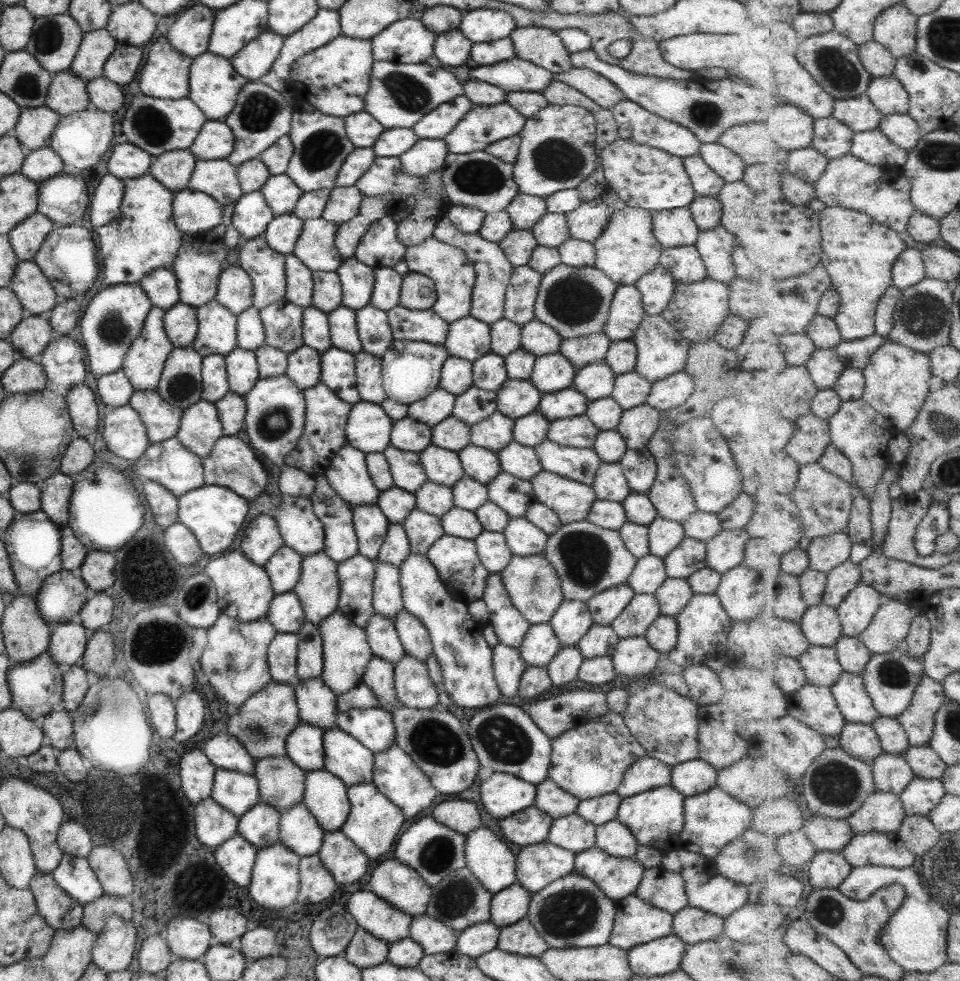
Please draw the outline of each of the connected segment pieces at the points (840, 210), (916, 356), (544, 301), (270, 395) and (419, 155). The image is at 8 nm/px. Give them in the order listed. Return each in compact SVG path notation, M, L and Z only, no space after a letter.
M828 207L820 212L821 255L833 282L833 288L842 299L842 309L834 318L844 340L857 341L873 336L876 330L876 311L879 302L894 285L892 270L895 262L907 248L903 236L889 226L877 222L867 213L844 207Z
M887 339L862 371L866 375L866 392L862 399L886 415L899 432L909 430L930 393L929 382L934 376L930 355Z
M558 264L541 275L534 301L534 319L551 327L562 339L603 332L616 284L593 267Z
M279 375L258 378L242 398L246 404L243 429L247 433L249 444L282 468L284 458L296 448L296 442L304 431L305 403L302 390L285 375Z
M418 139L407 152L398 157L401 172L415 178L425 177L442 169L447 154L447 145L443 139Z

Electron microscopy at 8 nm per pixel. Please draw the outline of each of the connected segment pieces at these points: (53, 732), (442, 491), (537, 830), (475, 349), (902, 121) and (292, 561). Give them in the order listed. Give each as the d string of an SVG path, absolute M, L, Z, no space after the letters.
M60 708L57 712L54 710L38 721L45 742L57 750L69 748L74 744L71 717L69 712L61 710Z
M427 480L413 493L413 496L415 496L415 509L433 516L443 516L454 507L450 487Z
M529 806L501 820L501 838L517 844L517 848L546 840L553 819L542 810Z
M470 315L448 325L443 346L448 356L455 356L473 362L490 353L490 325L479 322Z
M909 113L884 116L880 129L895 144L908 151L914 149L924 135L918 122Z
M283 545L262 566L269 577L274 594L289 592L300 577L302 556Z

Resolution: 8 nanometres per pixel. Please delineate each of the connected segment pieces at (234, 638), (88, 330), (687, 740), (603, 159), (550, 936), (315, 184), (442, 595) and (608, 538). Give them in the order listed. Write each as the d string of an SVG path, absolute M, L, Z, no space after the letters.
M220 614L206 632L207 643L199 658L204 685L209 693L216 692L223 701L233 704L233 708L239 708L270 681L266 651L276 630L266 618L241 622Z
M115 284L103 288L89 302L79 320L81 340L93 378L111 374L122 368L122 360L134 338L140 333L144 318L151 308L139 284Z
M644 678L630 684L627 709L620 715L631 736L642 746L645 755L668 767L698 758L697 705L690 698L679 696L662 684Z
M617 138L600 150L599 166L607 189L613 191L625 207L635 207L650 213L688 208L696 196L685 174L682 159L652 146Z
M573 872L532 893L525 918L548 944L548 948L583 948L607 944L614 917L614 901L607 898L594 882Z
M303 103L293 109L290 118L290 131L287 135L294 149L285 170L286 176L302 193L320 189L333 189L335 177L337 177L337 173L343 165L343 160L354 149L353 144L347 138L344 120L321 114L314 110L313 106Z
M409 553L398 566L402 610L414 616L427 629L432 654L440 667L444 689L457 707L485 708L500 697L492 668L492 648L485 643L482 631L489 624L475 622L465 603L454 600L438 577L436 568L423 554Z
M585 519L561 525L548 535L541 555L548 559L559 577L562 600L587 602L612 586L625 584L636 558L625 548L616 530L599 528Z

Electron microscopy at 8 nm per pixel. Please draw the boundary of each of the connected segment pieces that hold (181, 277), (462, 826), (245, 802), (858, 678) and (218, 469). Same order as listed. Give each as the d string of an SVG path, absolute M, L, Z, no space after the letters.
M219 225L211 233L197 235L182 234L181 246L177 249L172 271L176 278L179 292L179 303L197 308L214 300L217 291L217 279L225 265L224 258L227 250L222 241L225 227Z
M449 800L433 808L431 816L443 826L462 834L464 837L479 828L479 812L473 802Z
M216 768L210 799L239 817L258 803L257 781L253 774Z
M845 671L832 686L832 693L848 722L872 725L881 716L867 692L862 674Z
M222 435L212 446L211 452L202 458L203 480L205 485L222 486L251 502L265 488L267 472L249 446L235 435Z

